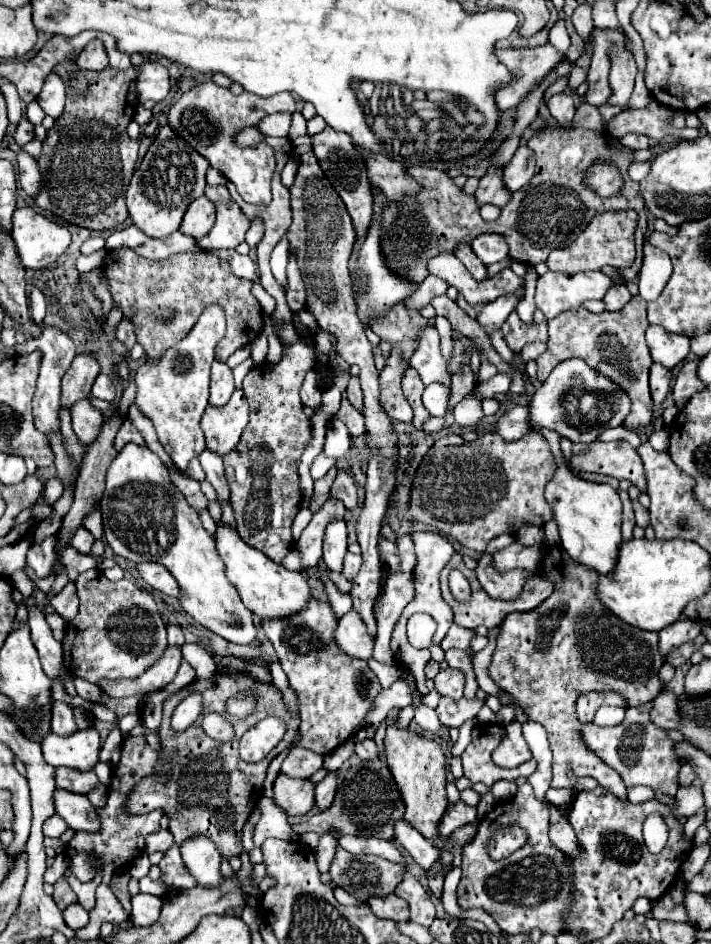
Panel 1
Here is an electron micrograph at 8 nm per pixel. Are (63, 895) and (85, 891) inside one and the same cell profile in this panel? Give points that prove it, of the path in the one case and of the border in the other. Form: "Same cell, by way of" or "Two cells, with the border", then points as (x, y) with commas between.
Two cells, with the border (64, 876), (65, 880), (68, 881), (70, 887), (74, 890), (74, 893), (76, 893), (78, 902)

